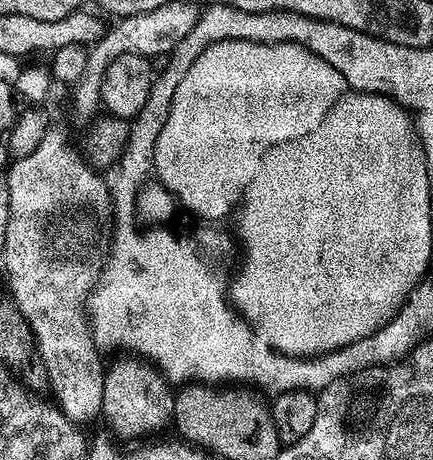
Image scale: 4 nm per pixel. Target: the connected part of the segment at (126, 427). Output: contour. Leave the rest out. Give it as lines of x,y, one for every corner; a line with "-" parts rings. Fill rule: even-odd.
127,358
125,362
119,362
106,369
103,378
103,415
111,427
112,437
120,436
123,440
139,440
142,436
151,436
159,432
163,427
172,423
175,414
175,392
172,385
163,379
159,370
149,362
142,362
137,358

